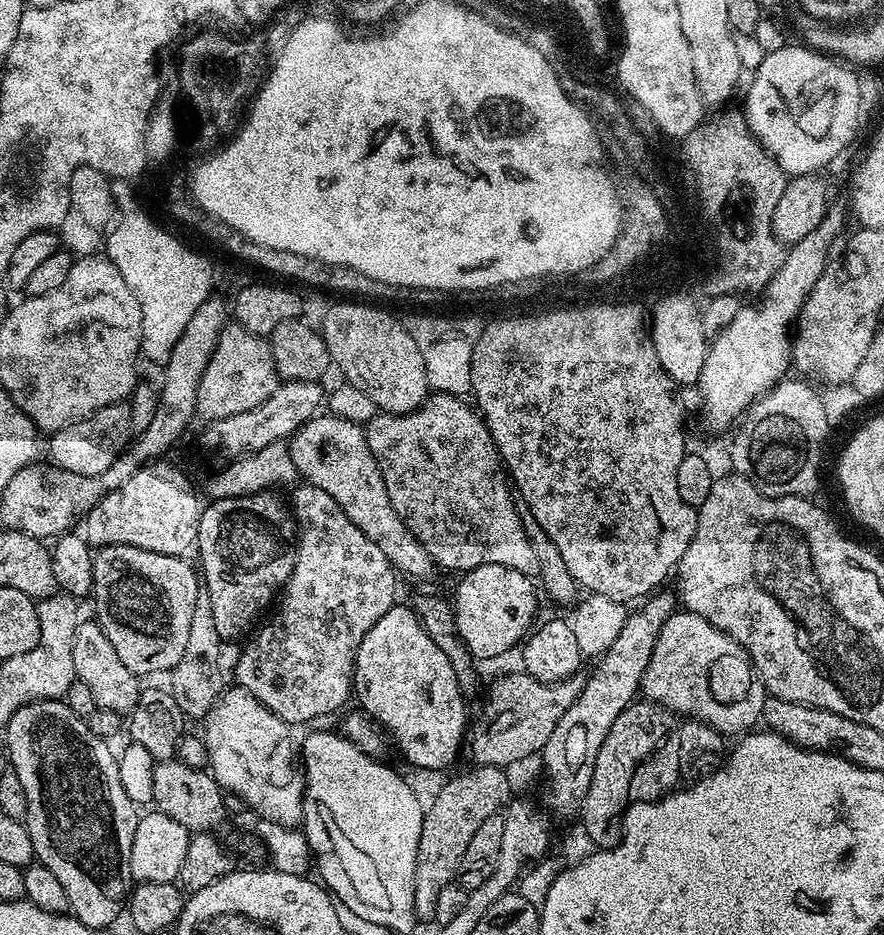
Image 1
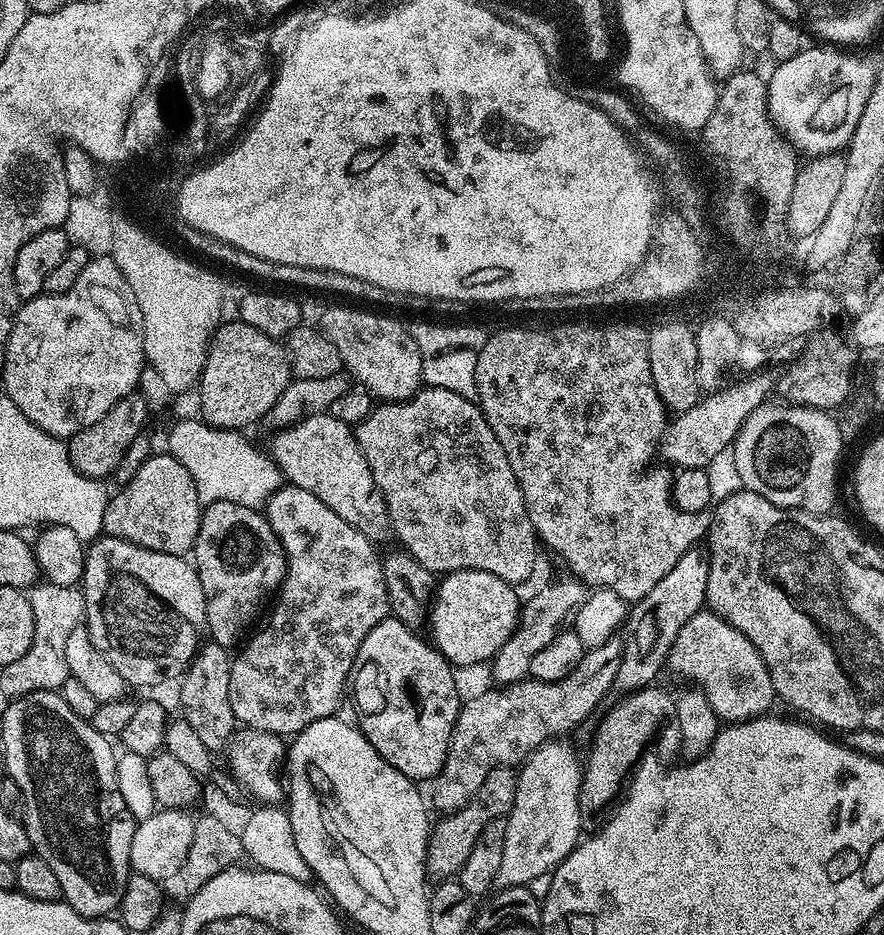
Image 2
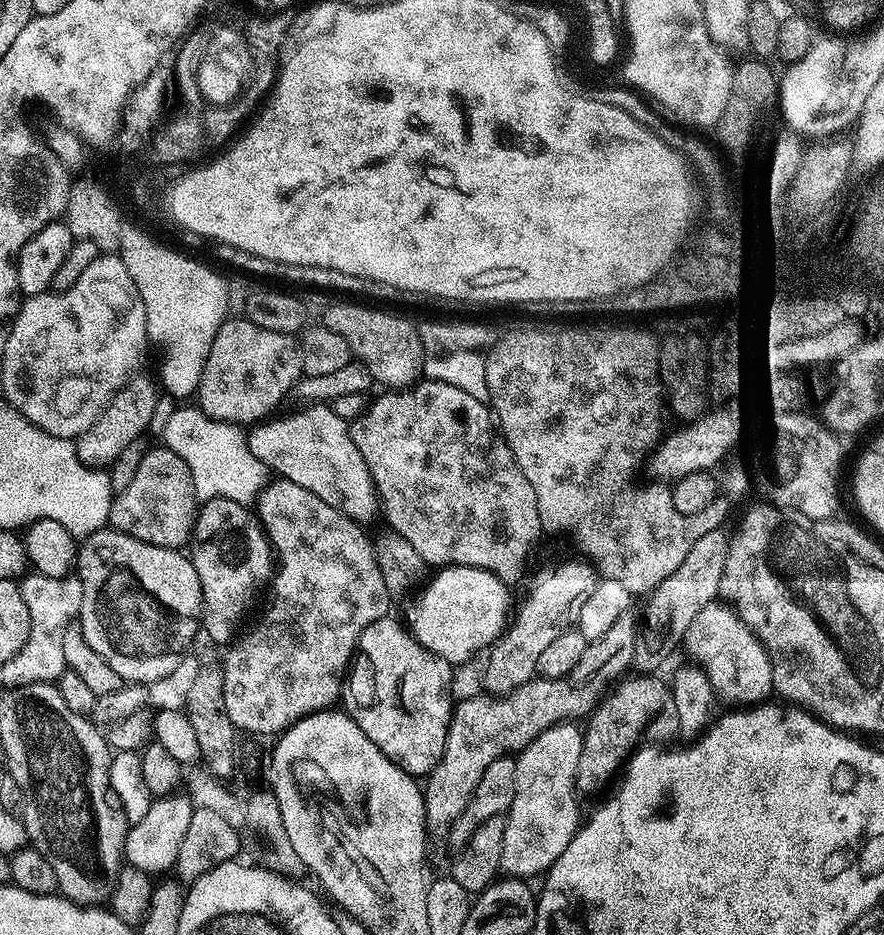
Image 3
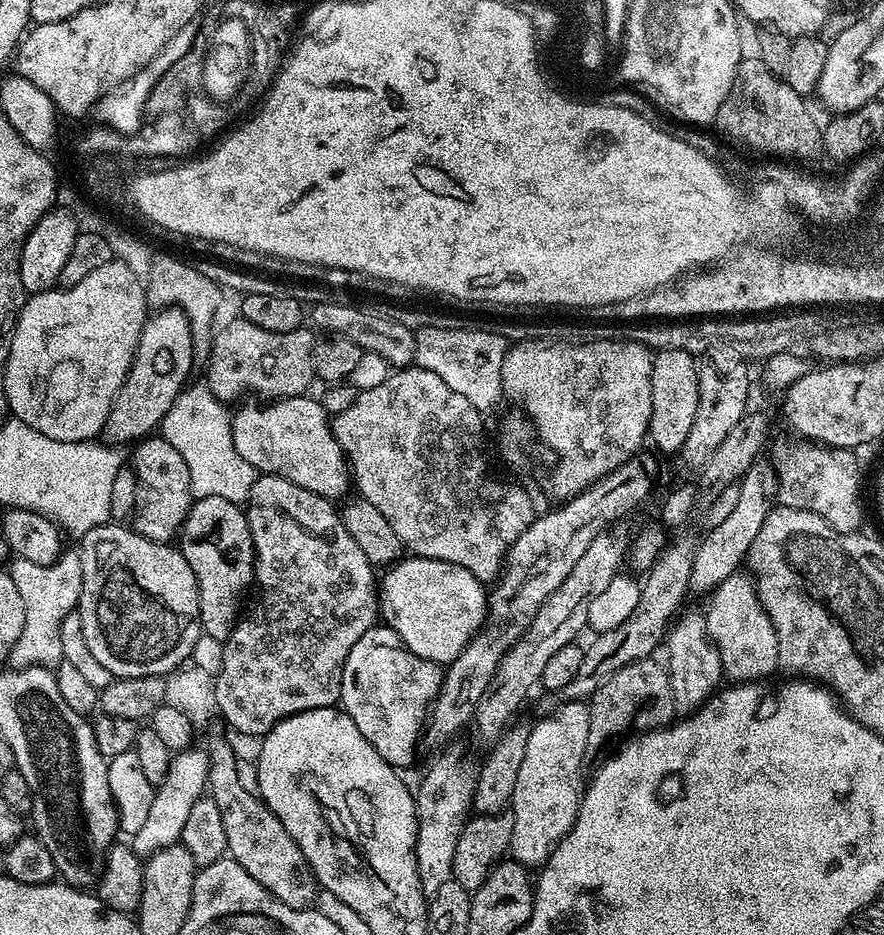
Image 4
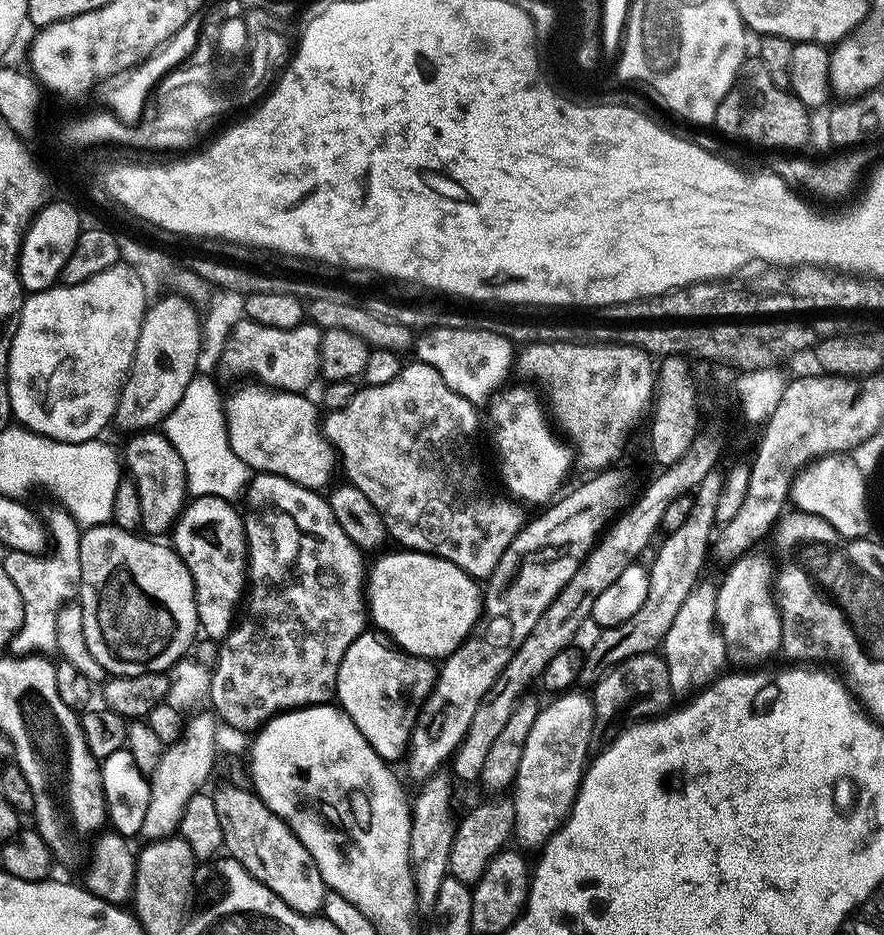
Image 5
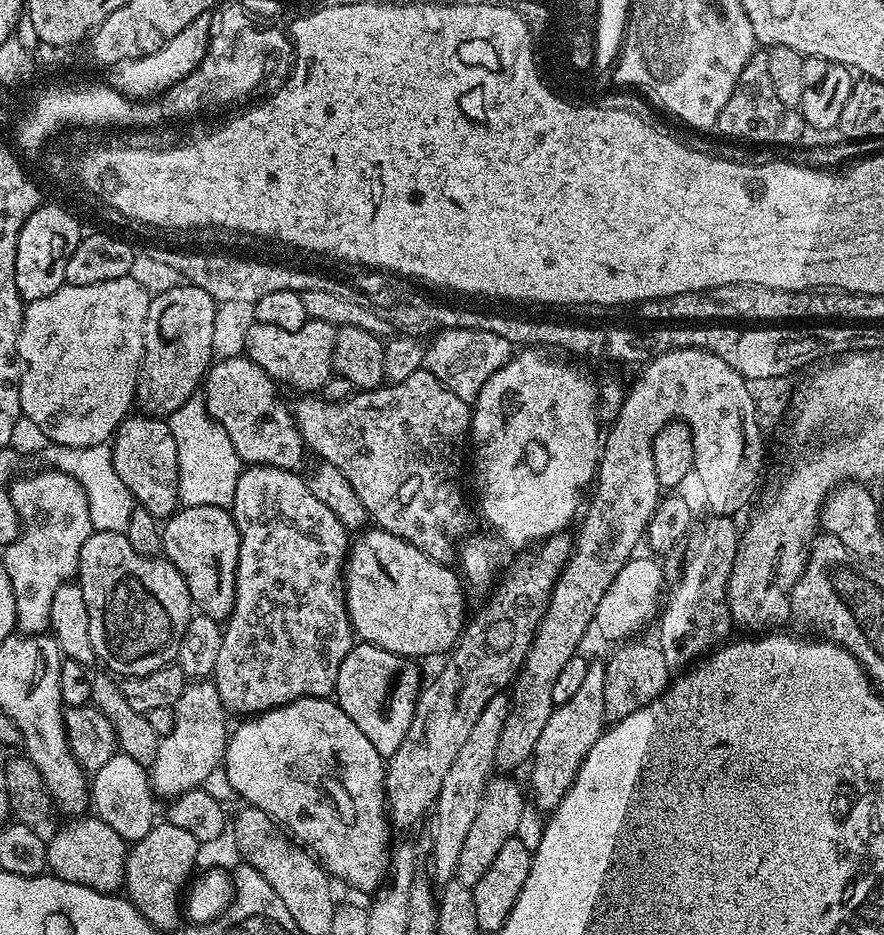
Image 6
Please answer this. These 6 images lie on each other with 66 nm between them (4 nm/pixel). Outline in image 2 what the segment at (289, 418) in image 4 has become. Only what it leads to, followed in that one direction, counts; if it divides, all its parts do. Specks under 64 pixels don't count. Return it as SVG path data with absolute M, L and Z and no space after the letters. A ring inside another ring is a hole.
M333 414L305 416L290 428L281 428L275 433L270 447L272 460L281 473L302 490L310 490L338 518L346 518L367 540L381 542L390 536L388 507L384 496L372 477L370 466L356 441L355 431L344 420Z

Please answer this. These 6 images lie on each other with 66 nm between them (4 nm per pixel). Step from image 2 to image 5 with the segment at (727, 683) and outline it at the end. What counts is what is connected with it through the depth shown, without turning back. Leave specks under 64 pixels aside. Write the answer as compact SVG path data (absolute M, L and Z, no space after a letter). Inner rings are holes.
M753 550L739 556L727 565L728 573L724 581L719 581L718 610L716 621L724 634L729 657L733 661L745 660L745 665L752 666L755 660L764 660L775 652L781 651L782 618L777 593L774 591L774 577L778 568L761 550Z

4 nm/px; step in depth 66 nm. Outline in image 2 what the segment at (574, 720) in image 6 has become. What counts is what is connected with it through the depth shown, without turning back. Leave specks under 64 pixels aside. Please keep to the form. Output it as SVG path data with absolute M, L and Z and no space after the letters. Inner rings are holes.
M564 740L548 741L528 756L517 771L514 806L505 817L505 849L502 850L501 865L495 875L493 887L500 891L506 888L525 887L533 878L555 871L580 841L580 824L584 822L580 810L580 784L583 776L580 758Z

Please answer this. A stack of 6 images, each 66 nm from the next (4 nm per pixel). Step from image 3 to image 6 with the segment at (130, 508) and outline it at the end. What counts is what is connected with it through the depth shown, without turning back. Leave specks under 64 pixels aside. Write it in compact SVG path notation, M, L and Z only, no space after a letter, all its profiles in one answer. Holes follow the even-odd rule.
M147 414L129 415L116 429L116 435L111 441L112 461L114 470L118 470L118 478L126 482L133 501L139 507L145 508L155 518L167 518L177 511L180 504L180 487L178 486L178 450L174 442L174 434L170 434L167 419L157 418Z

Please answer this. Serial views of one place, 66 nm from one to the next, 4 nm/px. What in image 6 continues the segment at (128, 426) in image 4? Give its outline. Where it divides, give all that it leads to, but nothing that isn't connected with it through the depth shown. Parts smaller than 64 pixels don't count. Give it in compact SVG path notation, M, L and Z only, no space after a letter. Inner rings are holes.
M185 282L174 286L174 290L166 290L166 294L152 297L146 310L144 361L140 364L135 399L147 415L167 418L182 402L197 395L214 358L211 342L217 305L217 300L205 290Z

